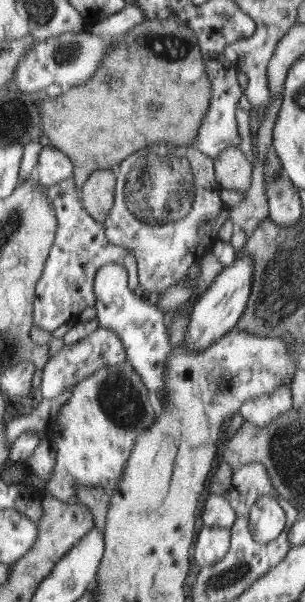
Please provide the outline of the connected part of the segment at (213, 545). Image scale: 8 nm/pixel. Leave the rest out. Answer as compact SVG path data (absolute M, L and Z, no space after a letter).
M203 525L201 531L197 533L193 555L201 567L207 567L221 561L230 547L230 529Z

